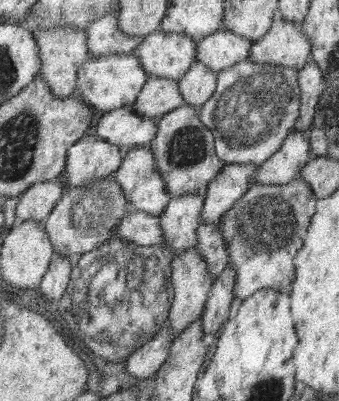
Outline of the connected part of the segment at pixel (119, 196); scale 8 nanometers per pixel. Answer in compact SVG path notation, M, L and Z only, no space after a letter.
M113 172L89 185L66 187L63 197L46 219L45 227L55 245L56 254L77 259L114 239L115 228L129 211L132 210L127 195L117 181L117 173Z

